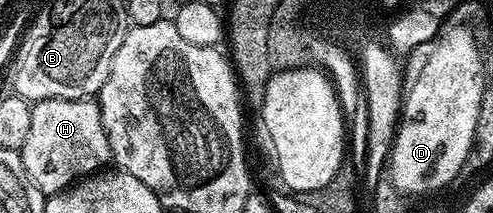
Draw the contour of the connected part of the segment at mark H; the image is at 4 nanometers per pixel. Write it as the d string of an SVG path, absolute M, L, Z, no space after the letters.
M54 98L34 103L29 116L29 132L21 153L29 180L33 180L44 196L59 194L67 187L74 186L79 179L102 171L112 157L98 101L91 98Z

